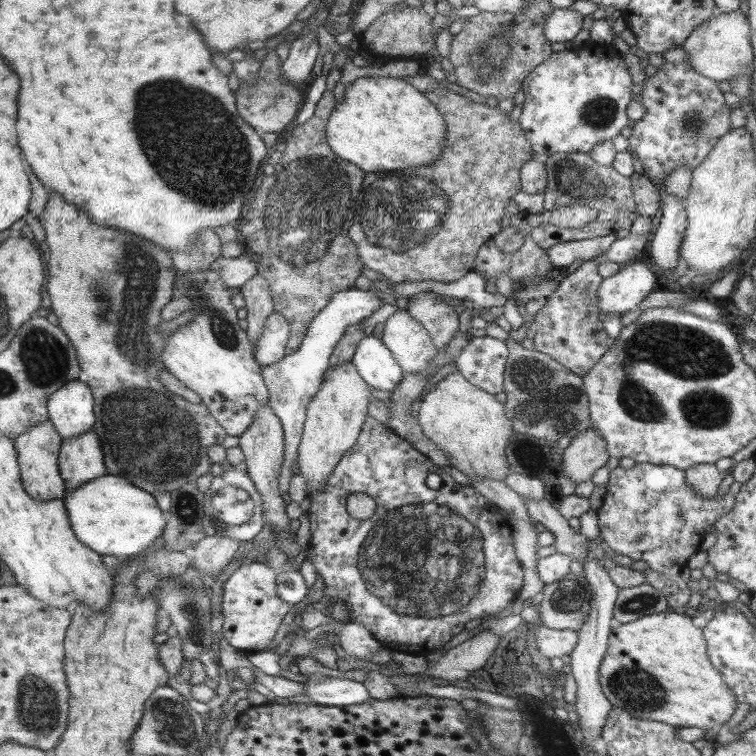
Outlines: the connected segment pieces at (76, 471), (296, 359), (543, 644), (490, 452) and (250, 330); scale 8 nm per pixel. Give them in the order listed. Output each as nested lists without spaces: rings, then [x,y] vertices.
[[[94,429],[77,437],[64,439],[60,456],[60,470],[67,489],[83,486],[106,474],[99,433]]]
[[[371,287],[366,291],[353,288],[334,293],[334,296],[330,298],[330,304],[325,305],[321,312],[311,319],[311,324],[307,327],[307,333],[299,348],[283,355],[280,361],[262,367],[262,377],[265,379],[266,390],[269,392],[269,407],[279,417],[286,437],[286,452],[283,453],[283,468],[278,480],[279,490],[283,492],[287,491],[289,480],[293,476],[291,464],[295,456],[298,456],[298,444],[302,438],[302,428],[306,420],[306,405],[322,387],[322,377],[330,364],[331,353],[334,352],[335,346],[349,326],[358,324],[382,306],[381,300],[375,297],[371,289],[374,288]]]
[[[543,625],[536,626],[534,633],[537,653],[549,660],[568,656],[577,643],[577,633],[571,630],[552,630]]]
[[[453,369],[449,375],[439,380],[428,394],[421,397],[421,405],[419,405],[416,418],[418,425],[422,427],[422,433],[447,455],[449,466],[463,471],[470,481],[475,481],[477,477],[504,481],[510,471],[503,450],[505,450],[507,438],[511,436],[513,424],[510,419],[505,418],[505,415],[503,406],[491,394],[476,388],[474,384],[468,382],[467,378],[463,378],[459,371]]]
[[[256,274],[241,286],[240,293],[247,310],[245,334],[251,342],[252,350],[255,350],[255,341],[261,335],[266,318],[273,313],[270,290],[267,281]]]

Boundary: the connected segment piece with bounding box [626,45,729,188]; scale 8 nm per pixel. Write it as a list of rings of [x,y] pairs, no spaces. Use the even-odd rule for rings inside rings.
[[[675,46],[675,48],[671,48],[663,52],[662,58],[663,62],[660,66],[657,67],[657,71],[654,75],[647,76],[645,80],[643,80],[641,87],[642,90],[637,96],[637,100],[641,102],[641,105],[645,107],[645,113],[639,120],[635,121],[631,128],[629,128],[629,132],[626,133],[628,138],[628,151],[635,157],[636,164],[638,166],[639,171],[641,174],[645,175],[647,179],[651,180],[652,183],[655,184],[656,188],[657,181],[659,179],[665,179],[671,171],[677,169],[677,167],[681,165],[687,165],[690,170],[696,168],[697,166],[701,165],[703,159],[707,157],[706,155],[710,153],[712,149],[714,149],[714,145],[718,141],[723,134],[727,134],[727,130],[729,130],[729,110],[727,110],[727,106],[725,106],[725,102],[723,102],[723,96],[721,96],[721,92],[719,92],[719,88],[717,88],[717,84],[715,84],[714,80],[707,80],[707,78],[703,77],[700,74],[697,74],[689,64],[687,64],[687,54],[683,52],[683,48],[680,46]]]

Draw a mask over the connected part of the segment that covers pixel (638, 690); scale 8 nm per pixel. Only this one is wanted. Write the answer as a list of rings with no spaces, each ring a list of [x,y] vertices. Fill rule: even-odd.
[[[664,612],[649,614],[633,622],[613,625],[610,630],[605,655],[598,668],[597,682],[612,707],[621,707],[632,717],[663,722],[677,728],[695,727],[705,732],[723,725],[737,706],[735,694],[727,688],[722,675],[705,656],[706,639],[701,630],[691,624],[683,614]]]

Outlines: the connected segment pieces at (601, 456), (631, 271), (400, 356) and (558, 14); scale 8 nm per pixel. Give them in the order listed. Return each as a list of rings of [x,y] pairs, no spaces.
[[[588,428],[585,432],[571,437],[569,444],[561,451],[562,453],[562,472],[573,484],[590,480],[591,475],[597,468],[607,462],[607,444],[593,428]]]
[[[639,258],[622,265],[613,276],[602,278],[597,287],[597,308],[600,314],[619,314],[638,309],[638,305],[653,291],[656,276]]]
[[[396,310],[383,323],[381,339],[383,345],[394,355],[395,362],[402,367],[403,373],[419,373],[423,371],[431,358],[439,350],[431,344],[426,329],[407,311]]]
[[[569,8],[553,9],[543,24],[543,34],[550,43],[568,44],[568,41],[581,30],[583,17],[579,12]]]

